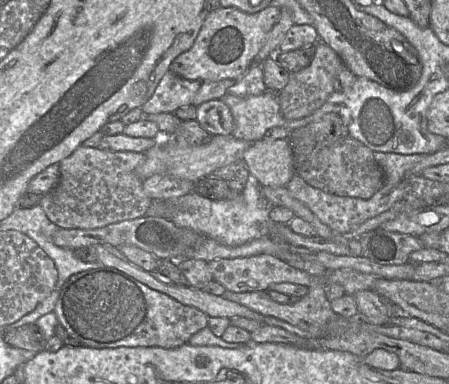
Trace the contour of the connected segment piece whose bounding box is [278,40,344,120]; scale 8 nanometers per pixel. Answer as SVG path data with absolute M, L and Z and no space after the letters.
M321 40L317 41L315 55L310 65L298 72L290 73L287 85L278 92L281 115L288 120L297 120L319 109L335 91L334 78L343 65L335 51Z

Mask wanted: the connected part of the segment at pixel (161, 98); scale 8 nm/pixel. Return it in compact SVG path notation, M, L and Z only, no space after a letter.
M168 70L141 110L144 114L174 113L178 108L192 105L201 83L184 79Z

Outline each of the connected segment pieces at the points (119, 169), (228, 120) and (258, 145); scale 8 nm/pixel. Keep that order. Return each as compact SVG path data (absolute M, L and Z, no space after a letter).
M79 146L60 163L60 179L50 192L42 195L40 206L48 219L60 229L97 229L125 220L146 215L152 203L143 188L143 180L135 174L135 168L145 159L144 152L107 151L95 147Z
M211 100L197 107L196 121L212 136L231 135L234 119L229 107L221 100Z
M288 139L255 141L243 153L243 161L260 186L283 187L295 175Z

